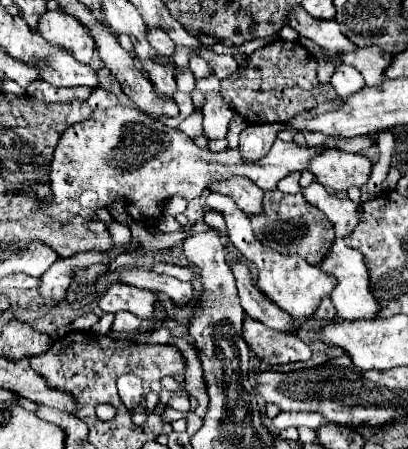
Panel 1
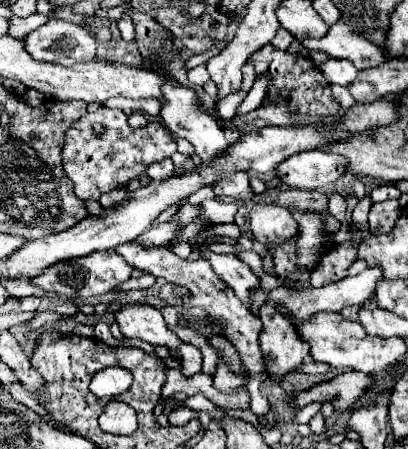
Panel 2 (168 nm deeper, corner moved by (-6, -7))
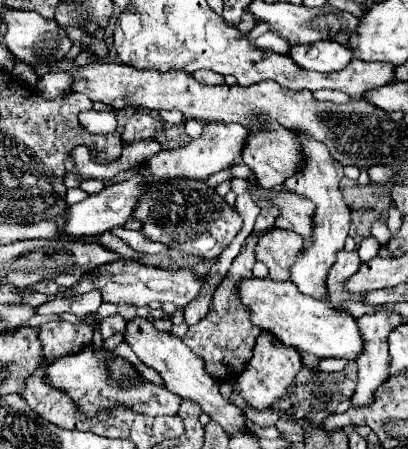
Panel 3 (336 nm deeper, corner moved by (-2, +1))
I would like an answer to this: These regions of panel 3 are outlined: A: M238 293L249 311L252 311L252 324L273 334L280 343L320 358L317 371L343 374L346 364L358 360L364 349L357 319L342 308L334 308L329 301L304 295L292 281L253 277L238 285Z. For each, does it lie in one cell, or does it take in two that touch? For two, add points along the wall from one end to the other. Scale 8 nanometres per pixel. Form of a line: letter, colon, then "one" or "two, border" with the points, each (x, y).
A: two, border (320, 358), (335, 357), (348, 362)

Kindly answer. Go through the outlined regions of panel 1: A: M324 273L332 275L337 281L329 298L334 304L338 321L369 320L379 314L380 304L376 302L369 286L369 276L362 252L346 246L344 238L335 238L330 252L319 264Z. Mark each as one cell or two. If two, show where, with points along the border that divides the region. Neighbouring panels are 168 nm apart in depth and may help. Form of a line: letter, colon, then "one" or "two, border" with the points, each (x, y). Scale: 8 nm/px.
A: one

